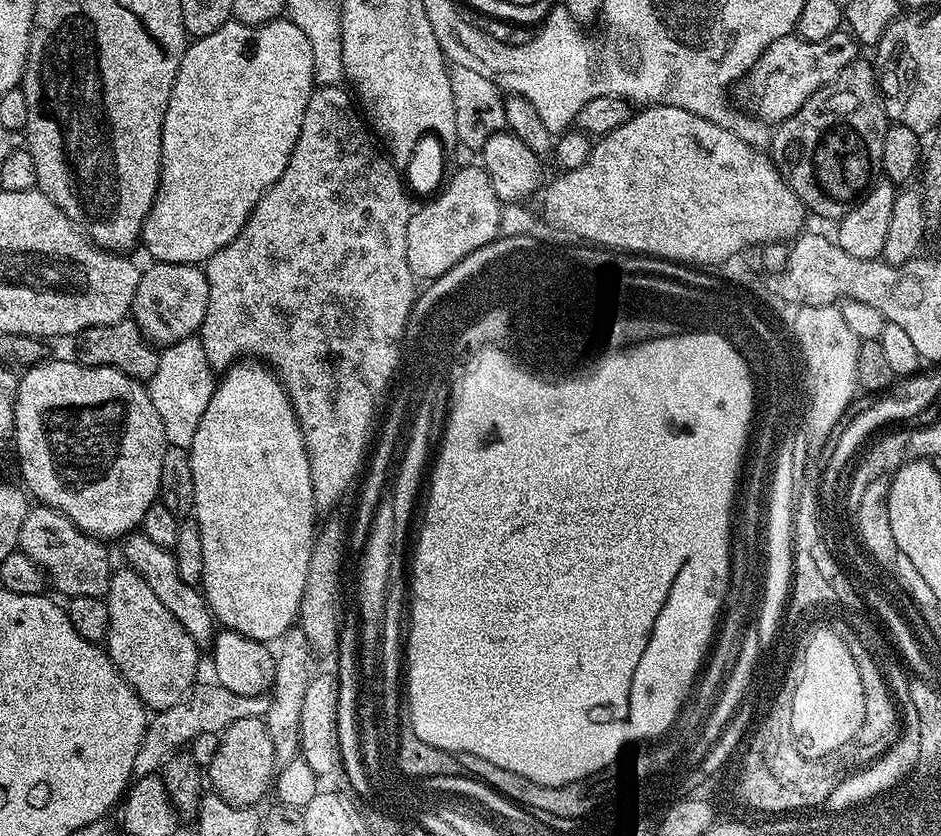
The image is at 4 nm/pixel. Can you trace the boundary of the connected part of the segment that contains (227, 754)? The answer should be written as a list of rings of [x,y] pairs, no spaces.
[[[238,718],[226,731],[219,733],[218,754],[206,765],[206,776],[212,779],[215,795],[226,802],[241,806],[259,805],[259,800],[269,794],[278,771],[278,757],[274,742],[270,742],[270,730],[267,723],[258,726],[261,718],[254,722],[244,722]]]

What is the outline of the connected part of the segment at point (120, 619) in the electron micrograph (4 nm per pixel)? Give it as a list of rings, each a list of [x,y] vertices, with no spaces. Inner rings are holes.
[[[127,566],[121,569],[121,572],[120,569],[113,571],[112,579],[108,581],[106,599],[110,622],[106,651],[145,709],[161,712],[185,699],[197,683],[198,649],[174,614],[158,602],[158,594],[150,590],[148,583],[134,569]]]

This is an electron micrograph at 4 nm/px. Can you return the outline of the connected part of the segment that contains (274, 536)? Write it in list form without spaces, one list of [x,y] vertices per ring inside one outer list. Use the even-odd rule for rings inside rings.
[[[240,362],[227,369],[221,376],[224,377],[221,380],[219,377],[218,383],[213,387],[210,402],[198,422],[198,430],[194,434],[194,442],[190,449],[194,474],[194,498],[196,499],[194,519],[200,527],[202,538],[202,562],[204,563],[202,591],[209,608],[212,609],[213,617],[227,631],[249,636],[252,640],[276,642],[297,623],[312,557],[312,541],[315,540],[318,531],[318,521],[316,522],[318,509],[310,478],[308,451],[300,433],[300,423],[296,421],[296,412],[292,409],[292,404],[284,393],[280,381],[277,380],[275,372],[260,362]]]

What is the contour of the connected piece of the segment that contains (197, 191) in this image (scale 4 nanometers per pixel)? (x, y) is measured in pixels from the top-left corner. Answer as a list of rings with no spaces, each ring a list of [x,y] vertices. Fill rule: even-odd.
[[[288,18],[271,20],[268,24],[258,26],[229,22],[223,24],[218,30],[214,30],[214,34],[193,39],[185,47],[184,57],[174,82],[174,90],[170,94],[170,102],[166,106],[164,115],[160,142],[160,181],[156,187],[156,197],[152,202],[152,208],[144,220],[142,233],[142,248],[144,244],[145,250],[153,256],[151,257],[153,261],[199,265],[218,250],[225,248],[238,235],[240,227],[248,221],[248,215],[251,214],[253,206],[260,201],[260,197],[271,184],[280,180],[280,176],[286,170],[296,139],[299,138],[302,130],[304,111],[314,91],[313,74],[314,54],[310,54],[310,42],[306,34],[302,34],[300,27]]]

